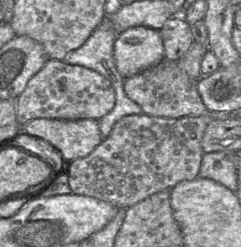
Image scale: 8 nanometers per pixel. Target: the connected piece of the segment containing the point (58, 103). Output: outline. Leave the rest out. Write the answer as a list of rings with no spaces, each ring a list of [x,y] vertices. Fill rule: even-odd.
[[[48,59],[42,69],[28,81],[24,91],[16,99],[17,122],[20,125],[25,125],[36,118],[98,120],[114,108],[115,101],[114,88],[103,75],[84,66],[66,64],[63,60]]]

